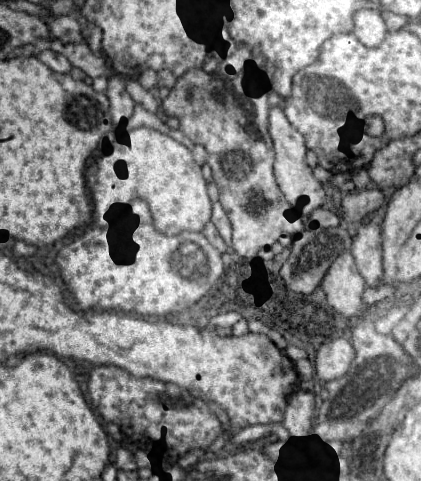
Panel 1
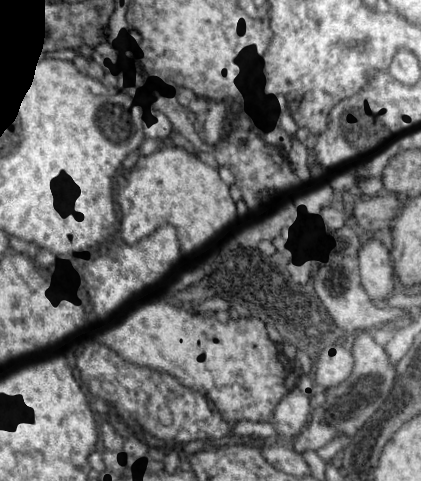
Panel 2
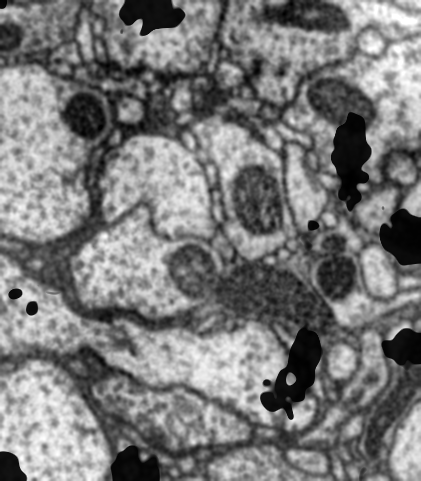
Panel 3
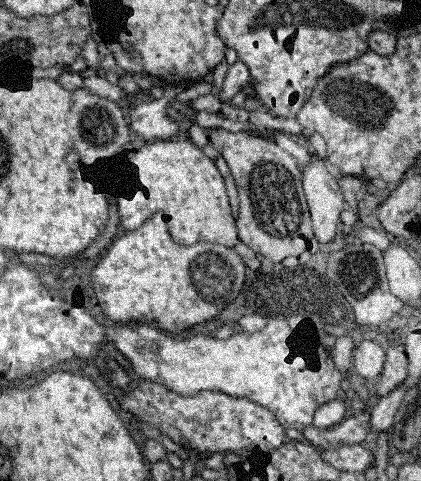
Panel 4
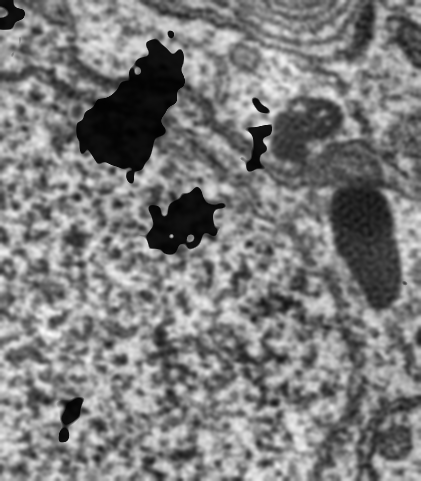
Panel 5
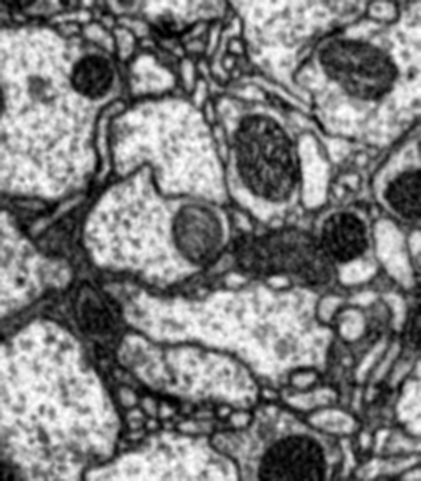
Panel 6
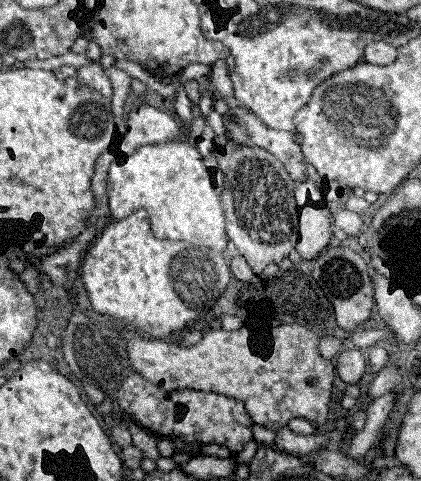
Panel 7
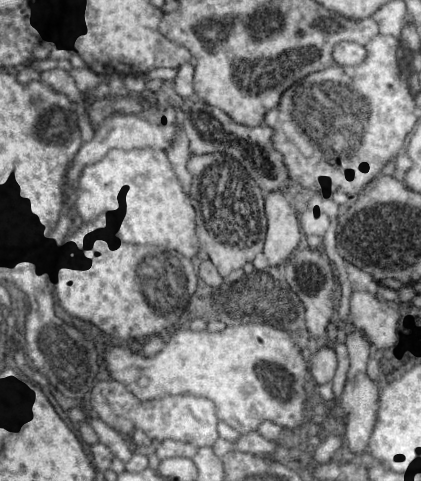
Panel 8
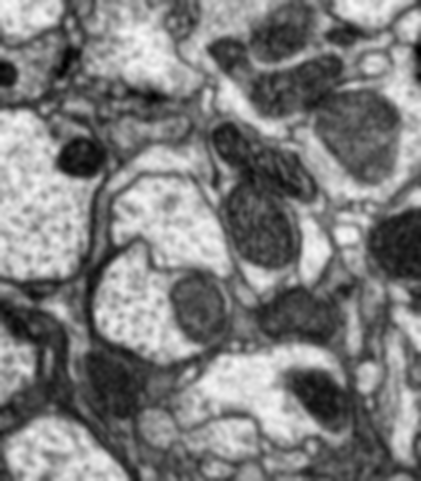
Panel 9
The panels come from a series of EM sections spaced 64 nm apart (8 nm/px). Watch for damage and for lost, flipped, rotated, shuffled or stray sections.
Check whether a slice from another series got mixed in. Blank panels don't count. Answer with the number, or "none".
5

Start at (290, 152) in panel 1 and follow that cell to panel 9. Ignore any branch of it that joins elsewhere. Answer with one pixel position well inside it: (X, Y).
(317, 245)

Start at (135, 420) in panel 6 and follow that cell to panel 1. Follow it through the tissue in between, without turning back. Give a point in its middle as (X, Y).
(126, 480)

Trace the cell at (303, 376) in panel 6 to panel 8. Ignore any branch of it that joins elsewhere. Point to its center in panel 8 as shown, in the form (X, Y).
(271, 431)

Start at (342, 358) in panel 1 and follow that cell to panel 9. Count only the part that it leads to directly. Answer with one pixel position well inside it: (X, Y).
(369, 377)

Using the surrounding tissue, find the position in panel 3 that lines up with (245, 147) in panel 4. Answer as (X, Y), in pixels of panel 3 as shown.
(232, 145)

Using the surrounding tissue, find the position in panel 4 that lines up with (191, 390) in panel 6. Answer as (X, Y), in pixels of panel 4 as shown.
(216, 436)

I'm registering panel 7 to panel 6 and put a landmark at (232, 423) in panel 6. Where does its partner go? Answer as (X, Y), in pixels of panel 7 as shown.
(229, 465)

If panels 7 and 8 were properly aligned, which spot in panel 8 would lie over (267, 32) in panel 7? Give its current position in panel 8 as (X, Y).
(230, 33)

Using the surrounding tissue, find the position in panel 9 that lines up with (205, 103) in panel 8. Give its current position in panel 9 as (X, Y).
(228, 123)

